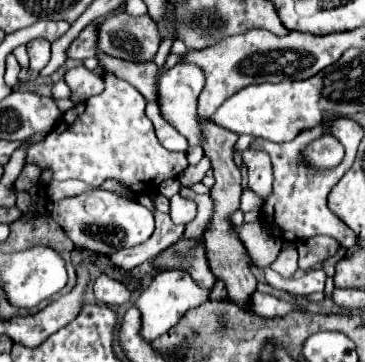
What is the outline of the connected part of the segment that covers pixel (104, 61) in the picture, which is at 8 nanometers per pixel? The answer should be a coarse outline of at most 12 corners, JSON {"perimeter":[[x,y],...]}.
{"perimeter":[[97,54],[99,66],[157,102],[159,68]]}

